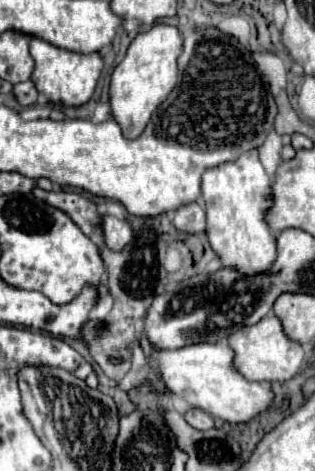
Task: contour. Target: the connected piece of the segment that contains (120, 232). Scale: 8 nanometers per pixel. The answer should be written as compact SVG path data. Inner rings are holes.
M105 215L103 227L105 227L105 243L111 251L123 251L133 241L133 231L127 221L119 221L111 215Z

